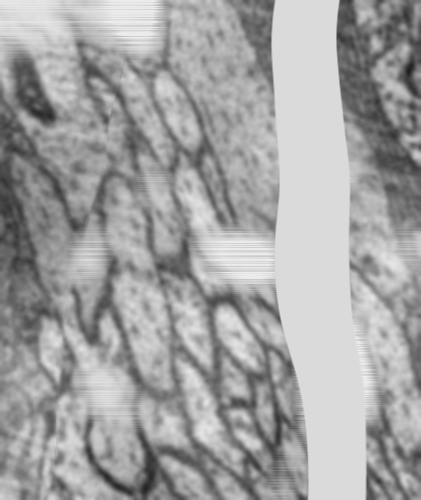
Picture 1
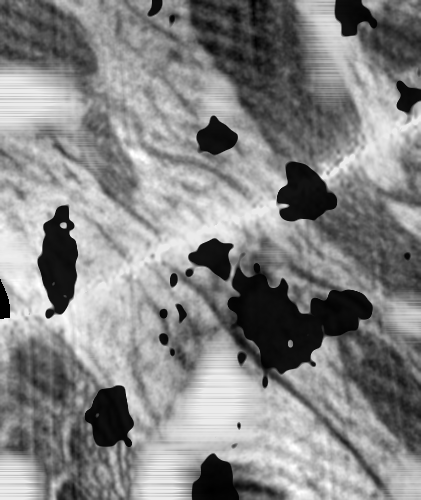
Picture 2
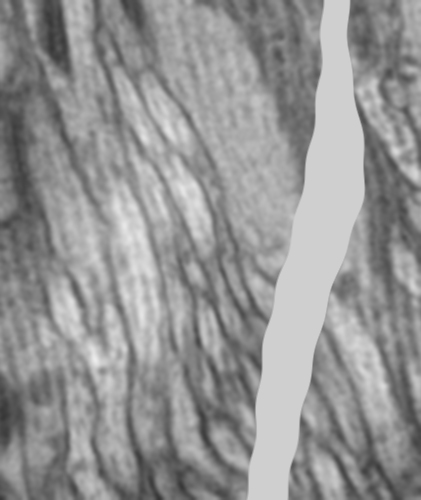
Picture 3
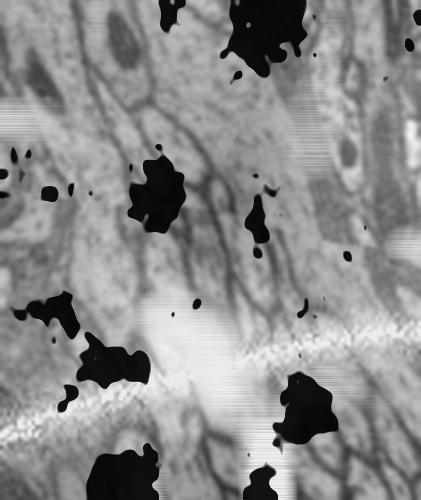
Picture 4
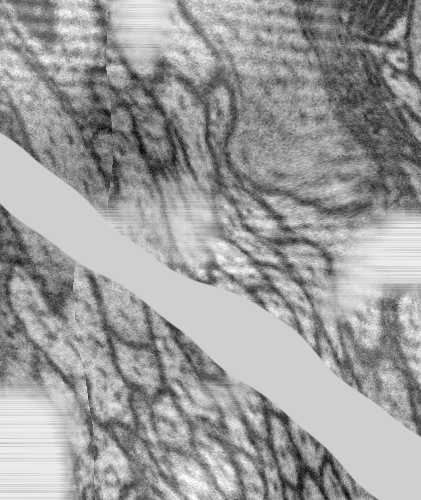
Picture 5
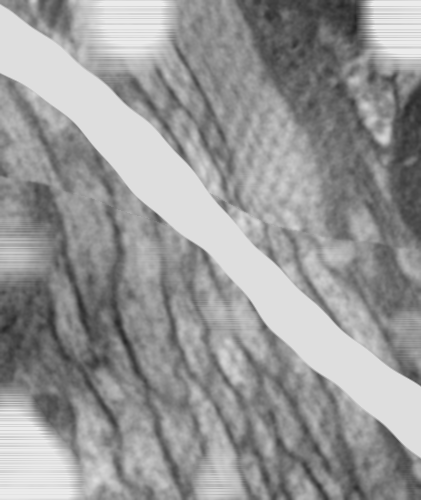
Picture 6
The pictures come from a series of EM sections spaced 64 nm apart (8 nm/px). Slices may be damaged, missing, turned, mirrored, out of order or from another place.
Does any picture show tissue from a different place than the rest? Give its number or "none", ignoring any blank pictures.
2

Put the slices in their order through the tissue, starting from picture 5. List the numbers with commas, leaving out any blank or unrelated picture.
5, 6, 3, 1, 4

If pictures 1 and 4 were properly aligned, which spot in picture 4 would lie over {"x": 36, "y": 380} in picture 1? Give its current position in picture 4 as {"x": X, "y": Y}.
{"x": 64, "y": 369}

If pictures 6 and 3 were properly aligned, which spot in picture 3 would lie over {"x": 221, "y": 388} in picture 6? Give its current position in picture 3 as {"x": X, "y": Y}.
{"x": 194, "y": 348}

